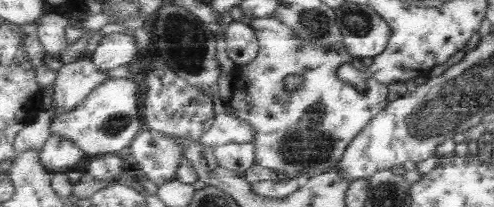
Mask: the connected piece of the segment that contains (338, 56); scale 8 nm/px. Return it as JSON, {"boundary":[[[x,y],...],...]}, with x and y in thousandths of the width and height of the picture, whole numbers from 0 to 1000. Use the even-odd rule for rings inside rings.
{"boundary":[[[514,87],[506,121],[516,140],[526,213],[524,261],[504,309],[488,314],[476,362],[480,425],[468,444],[468,483],[460,488],[468,541],[500,585],[518,628],[518,783],[557,831],[573,836],[589,860],[623,865],[662,831],[692,773],[711,681],[749,599],[757,570],[783,522],[787,502],[787,425],[761,377],[747,367],[743,420],[727,444],[719,415],[694,396],[682,367],[686,319],[711,309],[731,348],[745,348],[749,324],[731,300],[731,275],[713,266],[692,213],[680,227],[654,227],[650,203],[613,213],[581,111],[567,87]],[[585,357],[611,362],[617,386],[611,420],[597,444],[577,435],[577,377]]]}

